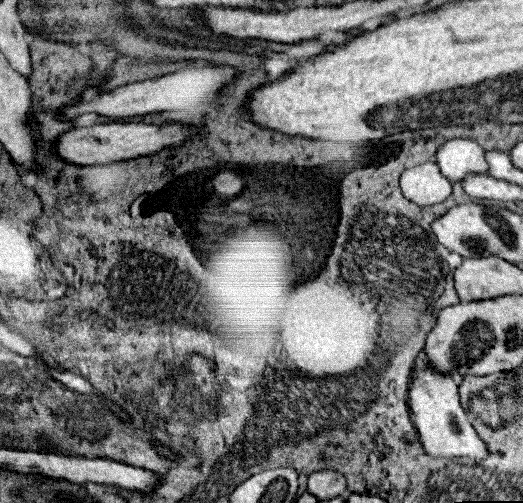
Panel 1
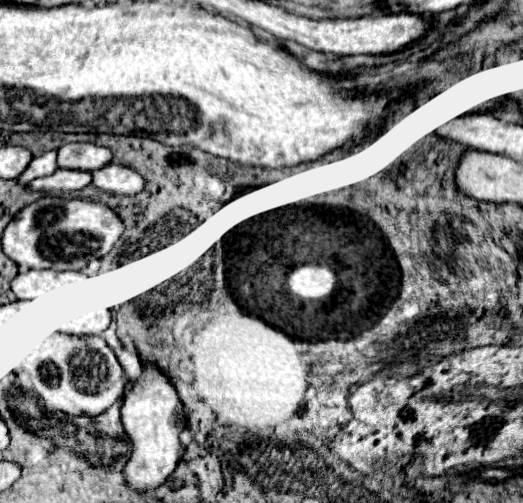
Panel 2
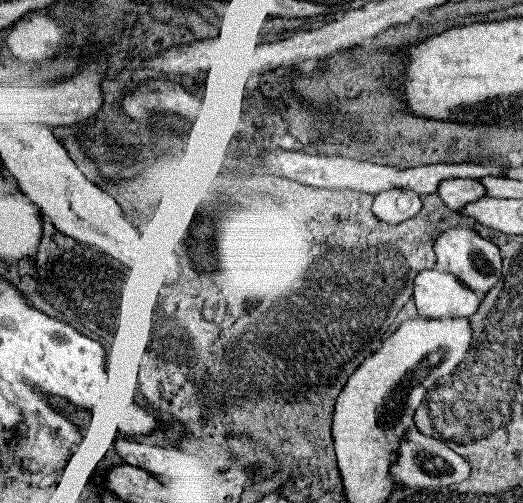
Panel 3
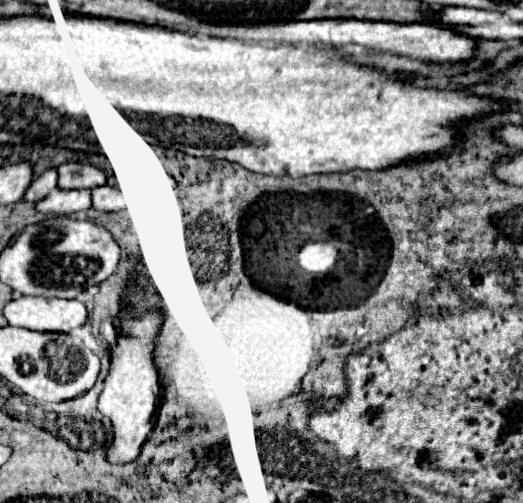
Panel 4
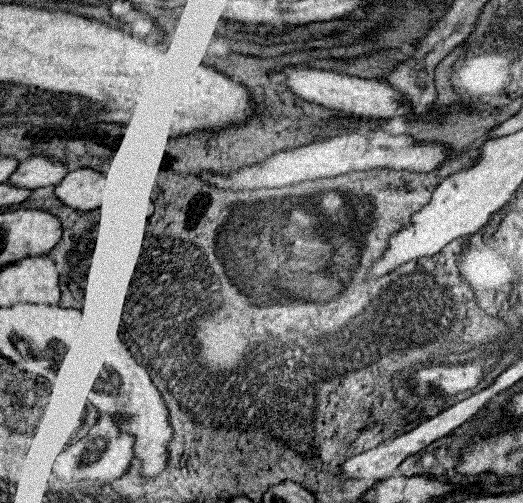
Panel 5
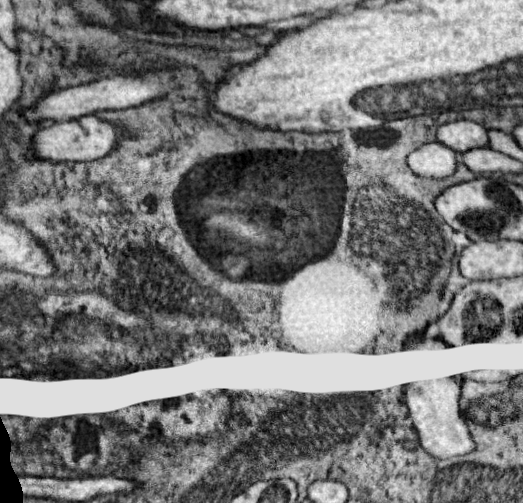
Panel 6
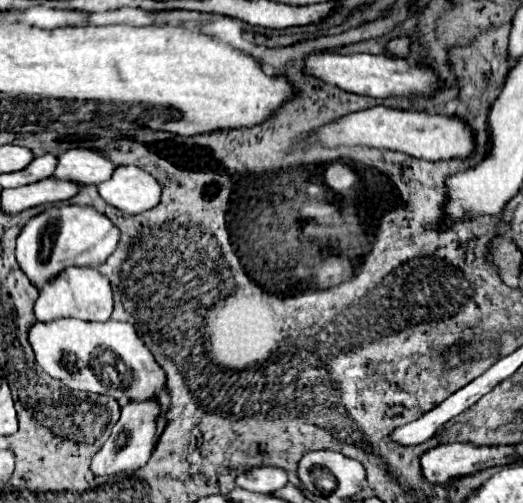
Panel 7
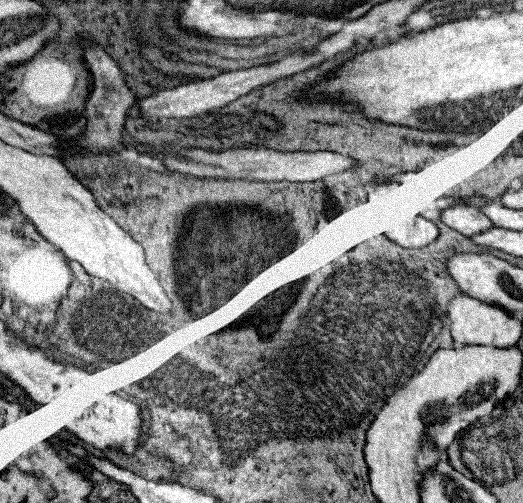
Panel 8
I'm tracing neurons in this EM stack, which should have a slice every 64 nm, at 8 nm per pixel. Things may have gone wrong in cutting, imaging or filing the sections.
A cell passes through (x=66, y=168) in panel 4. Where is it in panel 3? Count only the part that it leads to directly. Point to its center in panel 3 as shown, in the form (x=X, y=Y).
(x=455, y=193)

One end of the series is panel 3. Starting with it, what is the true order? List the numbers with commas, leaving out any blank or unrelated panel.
3, 8, 5, 7, 1, 6, 2, 4

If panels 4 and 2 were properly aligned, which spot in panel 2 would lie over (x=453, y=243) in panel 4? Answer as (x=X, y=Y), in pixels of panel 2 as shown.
(x=466, y=276)

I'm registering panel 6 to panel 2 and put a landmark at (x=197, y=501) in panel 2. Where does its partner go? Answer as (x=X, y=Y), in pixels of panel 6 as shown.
(x=394, y=462)

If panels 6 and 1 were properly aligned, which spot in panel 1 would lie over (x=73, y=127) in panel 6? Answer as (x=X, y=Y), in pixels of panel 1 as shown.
(x=70, y=136)

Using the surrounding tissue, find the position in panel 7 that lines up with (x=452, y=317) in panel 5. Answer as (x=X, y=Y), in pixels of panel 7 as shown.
(x=470, y=295)

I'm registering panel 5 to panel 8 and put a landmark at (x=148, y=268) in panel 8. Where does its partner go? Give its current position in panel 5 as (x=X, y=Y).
(x=379, y=248)

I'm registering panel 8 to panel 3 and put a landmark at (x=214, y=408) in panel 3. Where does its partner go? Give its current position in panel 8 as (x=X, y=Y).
(x=241, y=443)

